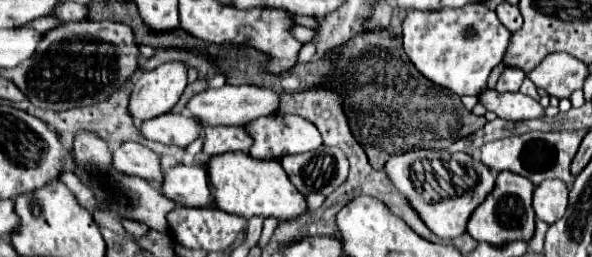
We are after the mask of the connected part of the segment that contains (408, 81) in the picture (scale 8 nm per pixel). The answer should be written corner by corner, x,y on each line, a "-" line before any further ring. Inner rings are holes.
382,30
374,34
354,36
350,44
336,48
324,58
314,58
312,62
306,62
306,64
298,62
286,74
298,80
298,92
306,88
326,88
342,96
342,106
344,106
350,130
358,140
358,144
362,144
362,148
366,150
372,168
382,168
390,156
404,154
416,148
448,148
456,140
468,136
470,132
476,132
486,124
486,118
466,110
462,100
454,92
446,88
438,88
438,84
432,84
430,80
426,80
414,68
414,64
410,64
410,58
404,52
402,38
398,32

